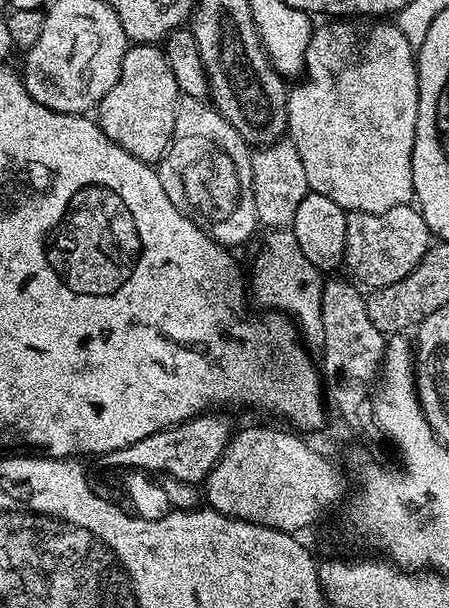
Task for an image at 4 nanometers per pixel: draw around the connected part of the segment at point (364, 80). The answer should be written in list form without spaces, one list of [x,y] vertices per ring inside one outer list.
[[[341,16],[336,20],[326,22],[329,22],[326,26],[318,25],[314,29],[311,40],[307,44],[304,77],[296,83],[298,86],[294,90],[292,87],[288,91],[289,125],[287,134],[292,138],[295,148],[299,148],[299,160],[303,160],[303,169],[307,171],[307,184],[310,191],[335,200],[335,204],[339,204],[347,212],[358,210],[359,212],[378,214],[379,212],[391,212],[391,208],[408,206],[415,198],[413,193],[413,145],[415,144],[415,120],[419,108],[415,48],[407,44],[407,36],[403,36],[403,32],[399,32],[397,25],[389,20],[374,20],[369,16]]]

